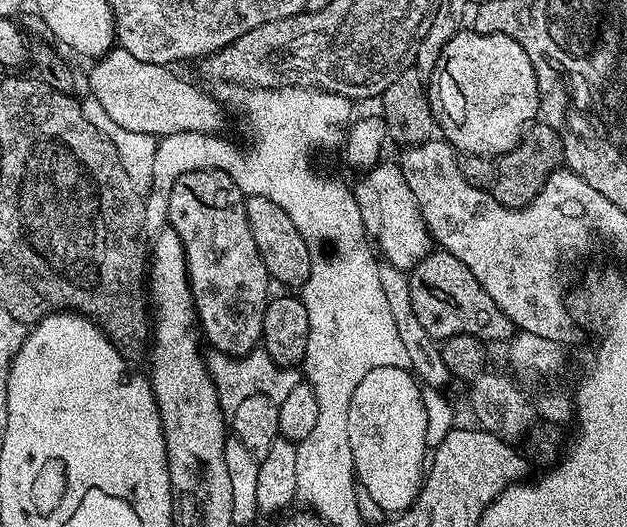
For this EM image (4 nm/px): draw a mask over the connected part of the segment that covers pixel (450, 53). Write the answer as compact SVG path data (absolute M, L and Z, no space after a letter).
M459 31L443 48L438 75L437 125L442 136L460 154L502 155L519 144L532 120L530 117L534 113L536 116L541 94L539 84L535 81L535 68L531 66L529 55L514 39L504 33Z

